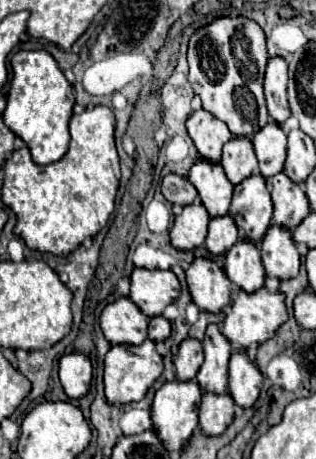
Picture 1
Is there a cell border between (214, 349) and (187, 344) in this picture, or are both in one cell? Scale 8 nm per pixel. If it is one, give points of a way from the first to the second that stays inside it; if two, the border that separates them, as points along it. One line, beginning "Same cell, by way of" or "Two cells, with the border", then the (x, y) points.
Two cells, with the border (195, 380), (195, 377), (197, 376), (197, 373), (199, 372), (201, 365), (204, 363), (204, 351), (202, 340)

